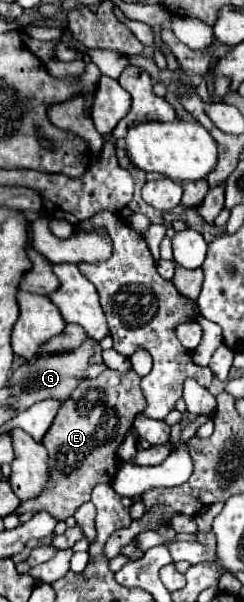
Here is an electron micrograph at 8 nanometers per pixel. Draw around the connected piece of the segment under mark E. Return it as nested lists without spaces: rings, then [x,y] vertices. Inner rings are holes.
[[[132,367],[126,373],[106,369],[102,375],[98,375],[96,379],[88,379],[88,383],[84,383],[84,387],[78,387],[72,393],[72,399],[68,399],[68,403],[64,403],[60,407],[56,419],[52,421],[52,425],[42,441],[42,445],[48,449],[48,455],[50,455],[48,465],[50,465],[52,479],[48,481],[48,487],[44,489],[44,493],[40,493],[40,497],[20,503],[20,507],[16,509],[18,515],[22,515],[26,511],[48,511],[56,519],[68,519],[70,515],[74,515],[74,511],[82,503],[90,501],[90,491],[98,483],[112,481],[112,475],[116,473],[116,467],[120,465],[120,461],[116,459],[116,447],[124,441],[124,435],[132,429],[132,419],[140,411],[146,409],[146,397],[142,393],[140,381],[142,381],[142,377]]]

